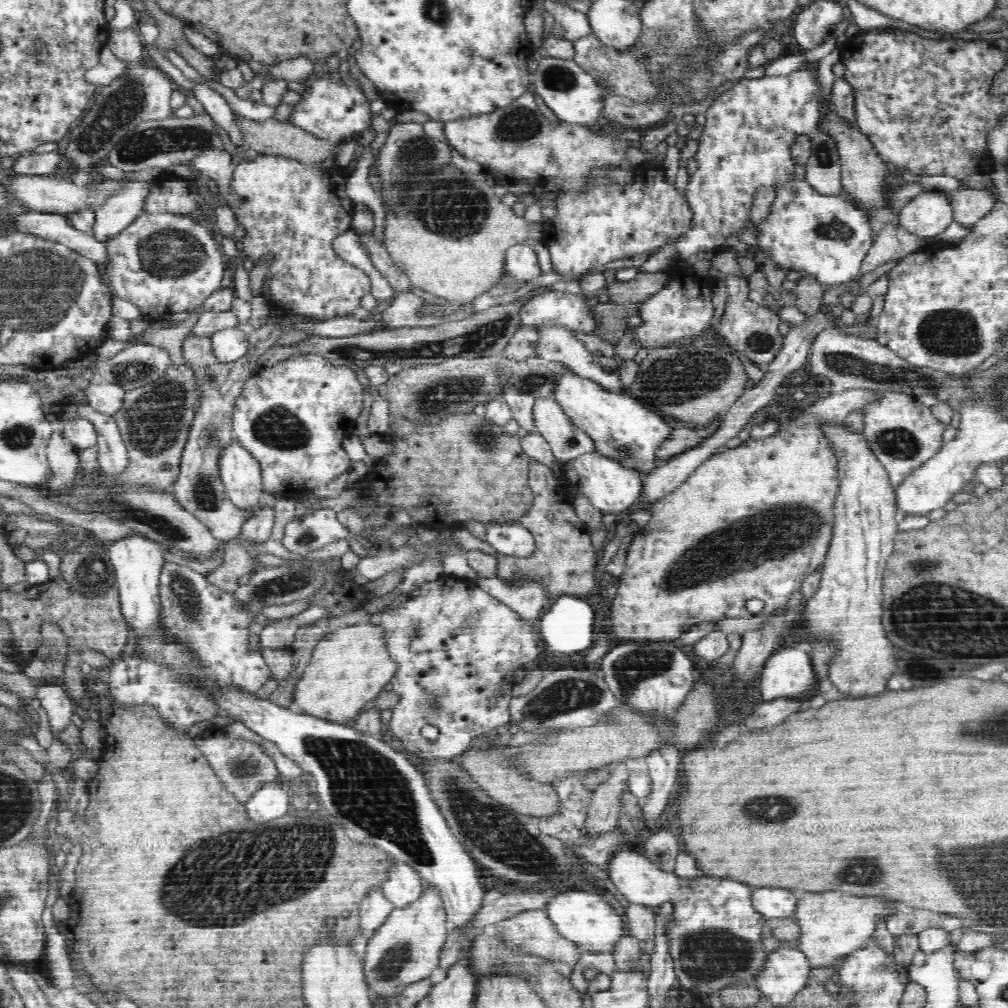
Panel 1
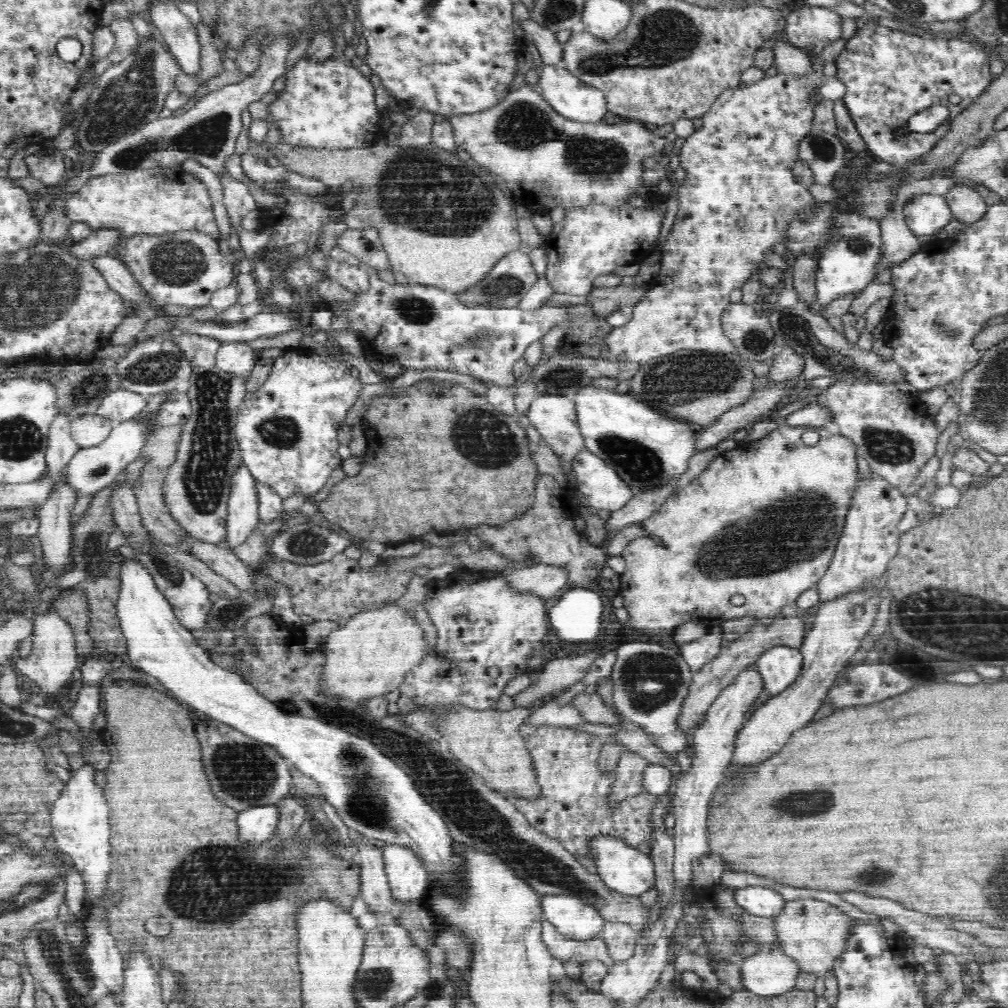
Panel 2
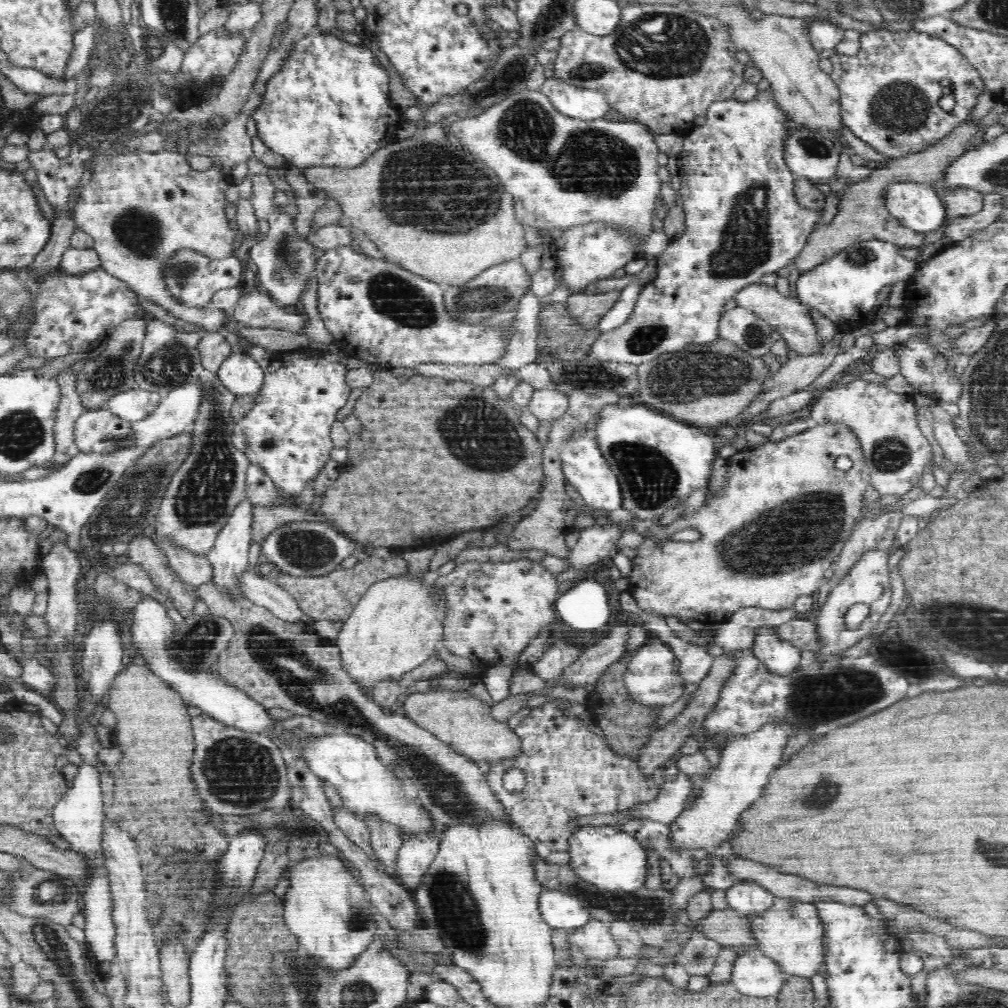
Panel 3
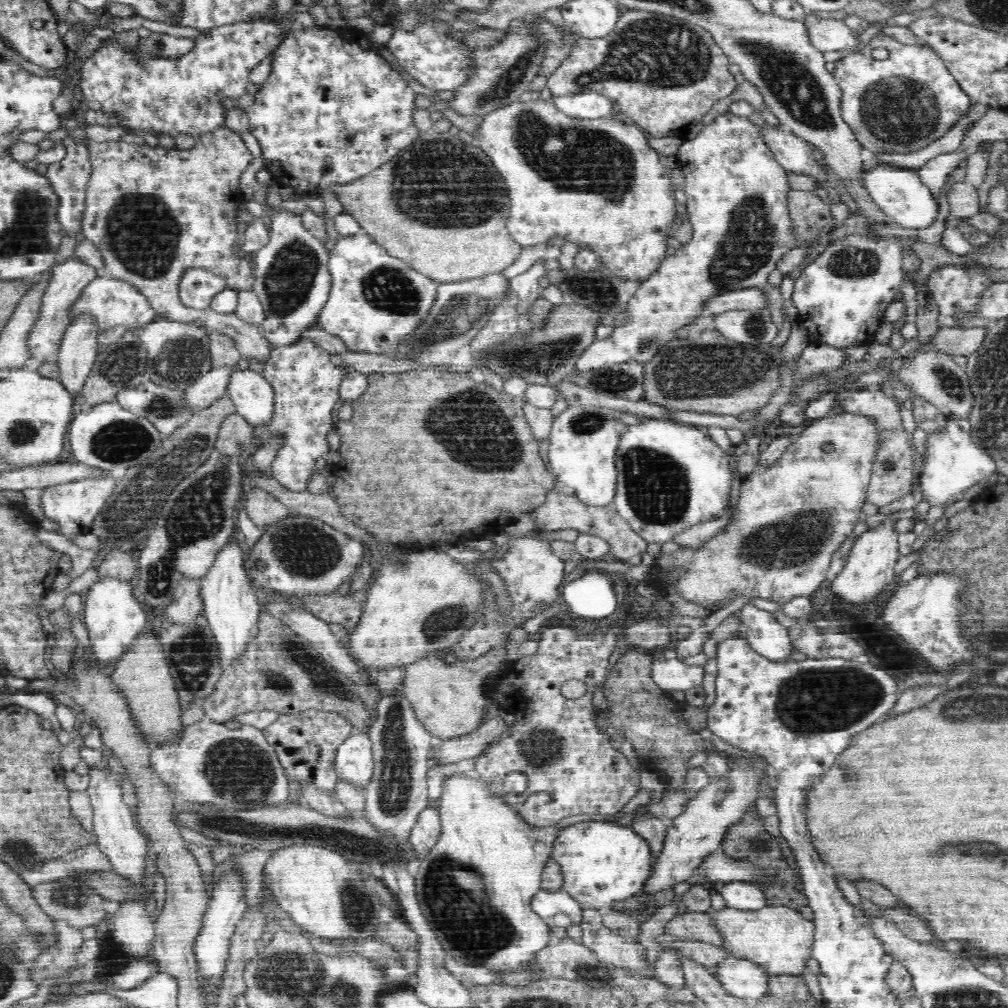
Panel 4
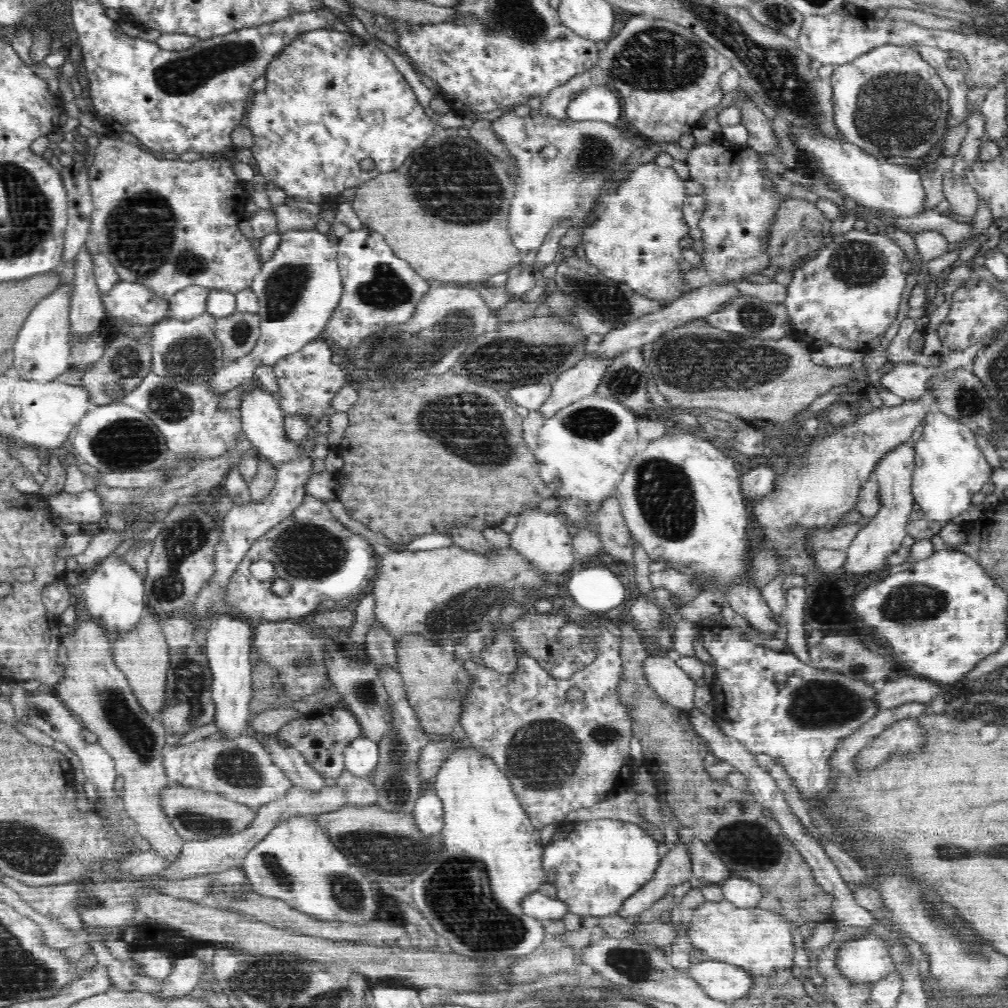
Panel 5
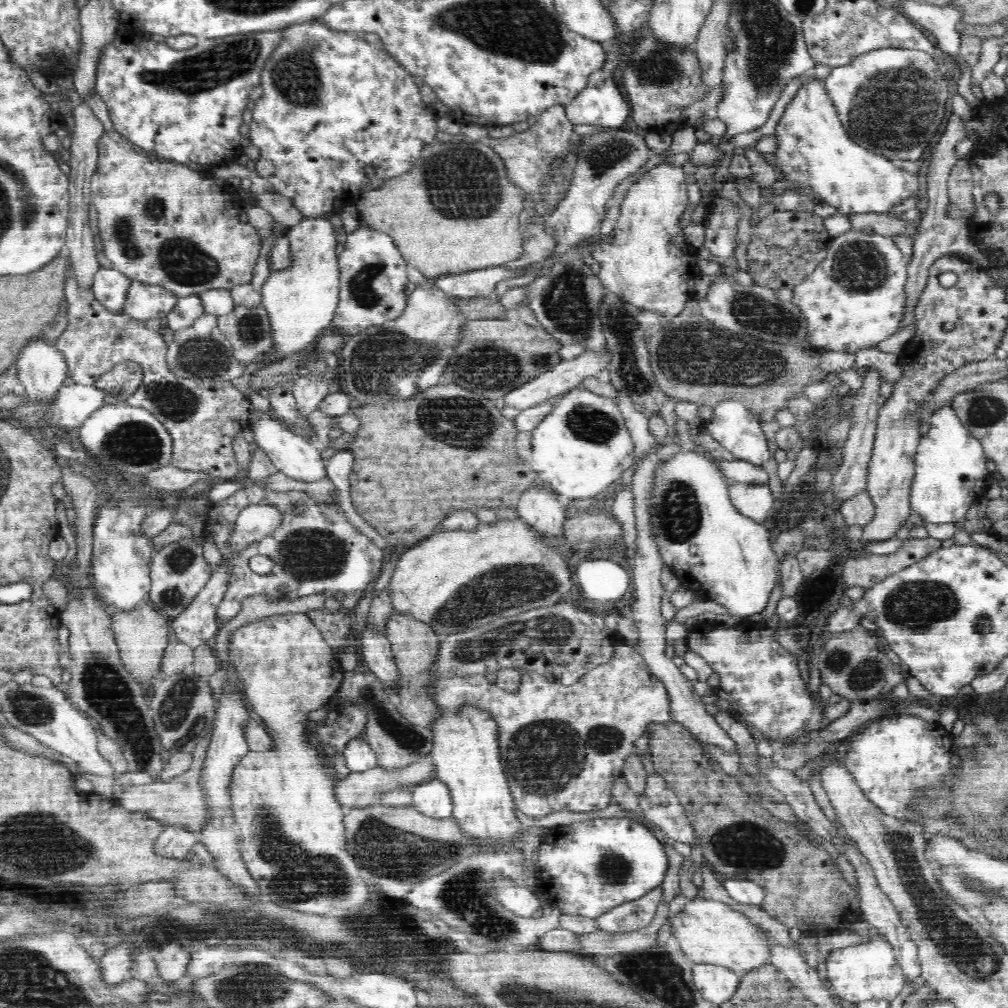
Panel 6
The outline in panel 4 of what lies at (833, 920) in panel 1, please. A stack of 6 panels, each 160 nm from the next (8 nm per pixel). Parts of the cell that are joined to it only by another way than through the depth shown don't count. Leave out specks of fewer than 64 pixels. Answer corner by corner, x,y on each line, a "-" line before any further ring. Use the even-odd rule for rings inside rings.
788,905
766,906
760,910
738,910
727,906
711,910
708,915
722,937
722,948
727,955
757,962
768,976
800,974
806,960
812,957
815,924
802,918
800,911
792,910

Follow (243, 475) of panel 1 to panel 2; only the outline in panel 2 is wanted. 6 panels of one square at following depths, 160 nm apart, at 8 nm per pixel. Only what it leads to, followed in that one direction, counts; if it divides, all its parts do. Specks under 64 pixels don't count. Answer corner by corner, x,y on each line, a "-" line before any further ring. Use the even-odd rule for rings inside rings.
244,464
236,468
231,478
231,492
228,500
229,534
226,536
228,550
244,544
244,540
261,522
259,518
258,484

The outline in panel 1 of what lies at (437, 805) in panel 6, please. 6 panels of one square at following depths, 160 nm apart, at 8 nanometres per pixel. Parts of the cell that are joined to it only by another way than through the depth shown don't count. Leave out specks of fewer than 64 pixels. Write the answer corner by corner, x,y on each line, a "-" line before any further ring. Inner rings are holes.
395,860
395,866
388,872
385,882
381,884
382,894
394,908
404,908
422,896
422,888
418,871
406,863

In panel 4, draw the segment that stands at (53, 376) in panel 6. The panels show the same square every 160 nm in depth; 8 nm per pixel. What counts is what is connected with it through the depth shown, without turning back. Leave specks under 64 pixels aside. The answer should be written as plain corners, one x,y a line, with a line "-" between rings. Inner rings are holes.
74,255
65,262
59,260
52,270
51,279
44,291
40,305
40,314
36,322
32,325
26,344
29,350
30,364
37,366
44,362
56,361
59,353
61,340
65,334
65,330
70,324
67,320
67,310
71,308
83,288
91,280
97,277
95,268
84,264

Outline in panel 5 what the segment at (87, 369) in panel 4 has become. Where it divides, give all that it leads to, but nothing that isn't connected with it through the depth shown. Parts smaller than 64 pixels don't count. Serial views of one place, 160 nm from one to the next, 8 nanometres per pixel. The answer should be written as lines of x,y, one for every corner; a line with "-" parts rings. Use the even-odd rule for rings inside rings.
83,246
75,257
69,319
71,333
78,341
89,337
100,324
108,323
94,276
93,256

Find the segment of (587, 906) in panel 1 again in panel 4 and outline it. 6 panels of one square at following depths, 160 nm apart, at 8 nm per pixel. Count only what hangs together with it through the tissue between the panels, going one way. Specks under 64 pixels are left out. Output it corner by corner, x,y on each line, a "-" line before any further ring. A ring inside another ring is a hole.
540,889
531,900
532,909
540,916
548,927
556,927
556,914
568,914
572,924
582,922
586,912
582,910
581,904
574,900
564,889
555,892

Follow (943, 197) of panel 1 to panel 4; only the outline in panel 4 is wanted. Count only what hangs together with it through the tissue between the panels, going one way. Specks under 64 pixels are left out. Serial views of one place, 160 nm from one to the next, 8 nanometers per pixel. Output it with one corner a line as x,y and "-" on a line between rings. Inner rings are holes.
879,164
863,172
864,185
871,199
890,220
904,228
926,228
935,221
939,205
915,169

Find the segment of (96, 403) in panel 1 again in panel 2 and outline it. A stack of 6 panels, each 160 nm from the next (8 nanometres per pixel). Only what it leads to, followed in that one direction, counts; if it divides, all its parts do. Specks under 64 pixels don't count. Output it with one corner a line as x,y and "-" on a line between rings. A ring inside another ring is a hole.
124,388
112,390
98,404
96,414
108,420
129,421
146,408
146,396

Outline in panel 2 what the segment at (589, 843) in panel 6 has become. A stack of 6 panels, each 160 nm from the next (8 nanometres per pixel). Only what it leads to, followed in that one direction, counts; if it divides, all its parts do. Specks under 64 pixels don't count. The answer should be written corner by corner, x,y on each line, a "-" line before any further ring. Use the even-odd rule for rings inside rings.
596,837
594,840
590,840
590,853
592,853
590,857
596,866
597,875
608,888
640,898
642,894
656,886
654,861
650,855
642,853
628,843
619,842
618,839
609,837

